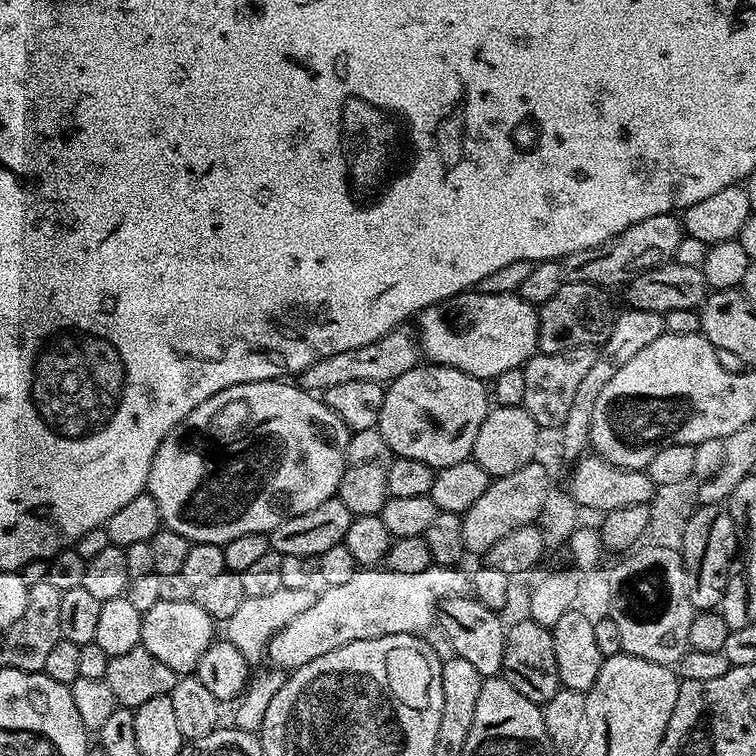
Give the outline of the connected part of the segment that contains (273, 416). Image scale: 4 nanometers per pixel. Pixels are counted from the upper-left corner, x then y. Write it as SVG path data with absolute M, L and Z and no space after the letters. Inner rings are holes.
M278 379L230 386L218 394L214 394L206 402L202 402L202 406L195 408L181 424L174 430L170 430L170 434L162 441L154 454L146 491L152 495L154 502L158 502L158 514L163 527L182 534L182 538L192 541L193 544L223 546L241 534L254 534L255 532L268 534L286 518L306 514L306 510L314 510L314 506L322 506L322 502L333 499L339 493L349 435L350 430L344 425L342 418L338 418L338 414L334 414L334 410L330 410L330 406L326 406L319 395L306 392L295 383Z

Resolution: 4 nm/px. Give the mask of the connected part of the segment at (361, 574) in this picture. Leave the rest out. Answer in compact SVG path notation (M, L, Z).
M383 566L357 570L354 578L342 586L327 586L321 591L310 610L302 610L294 622L282 626L268 644L266 660L273 669L295 670L306 666L330 650L350 642L382 638L394 634L424 634L438 620L438 609L445 600L467 596L470 576L459 567L433 566L418 574L394 574Z

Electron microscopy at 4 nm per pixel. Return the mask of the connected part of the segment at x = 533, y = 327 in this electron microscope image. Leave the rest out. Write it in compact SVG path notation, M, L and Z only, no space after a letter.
M469 290L420 313L418 335L420 351L431 363L444 364L453 372L465 372L491 382L498 374L506 374L506 370L523 368L536 355L538 312L514 292L482 294L479 290Z

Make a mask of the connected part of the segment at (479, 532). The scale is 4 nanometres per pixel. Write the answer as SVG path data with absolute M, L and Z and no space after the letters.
M533 462L522 466L522 470L514 470L514 474L495 477L489 483L486 494L470 506L470 510L462 513L462 540L465 553L480 552L487 554L494 542L506 538L506 534L514 534L514 530L522 530L522 526L536 524L546 506L549 493L553 491L552 476L548 468L541 462Z

